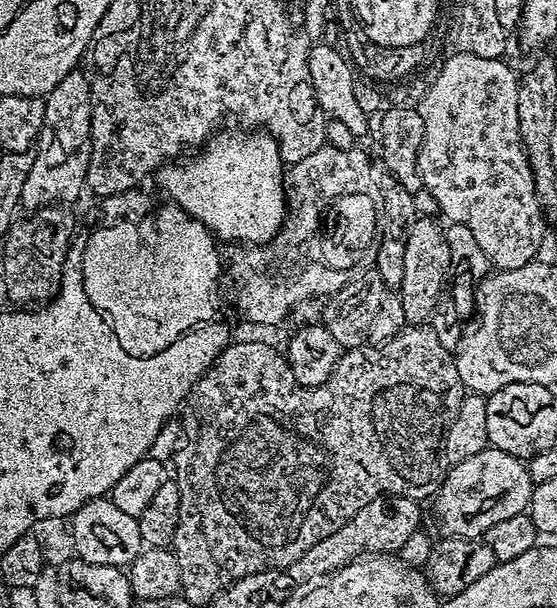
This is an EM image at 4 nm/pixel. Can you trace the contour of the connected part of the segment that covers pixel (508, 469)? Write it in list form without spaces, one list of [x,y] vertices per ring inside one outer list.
[[[489,448],[455,463],[445,473],[444,482],[434,498],[436,514],[441,524],[449,530],[449,535],[479,539],[501,520],[510,520],[510,516],[525,513],[528,501],[532,498],[533,485],[528,467],[521,459]]]

